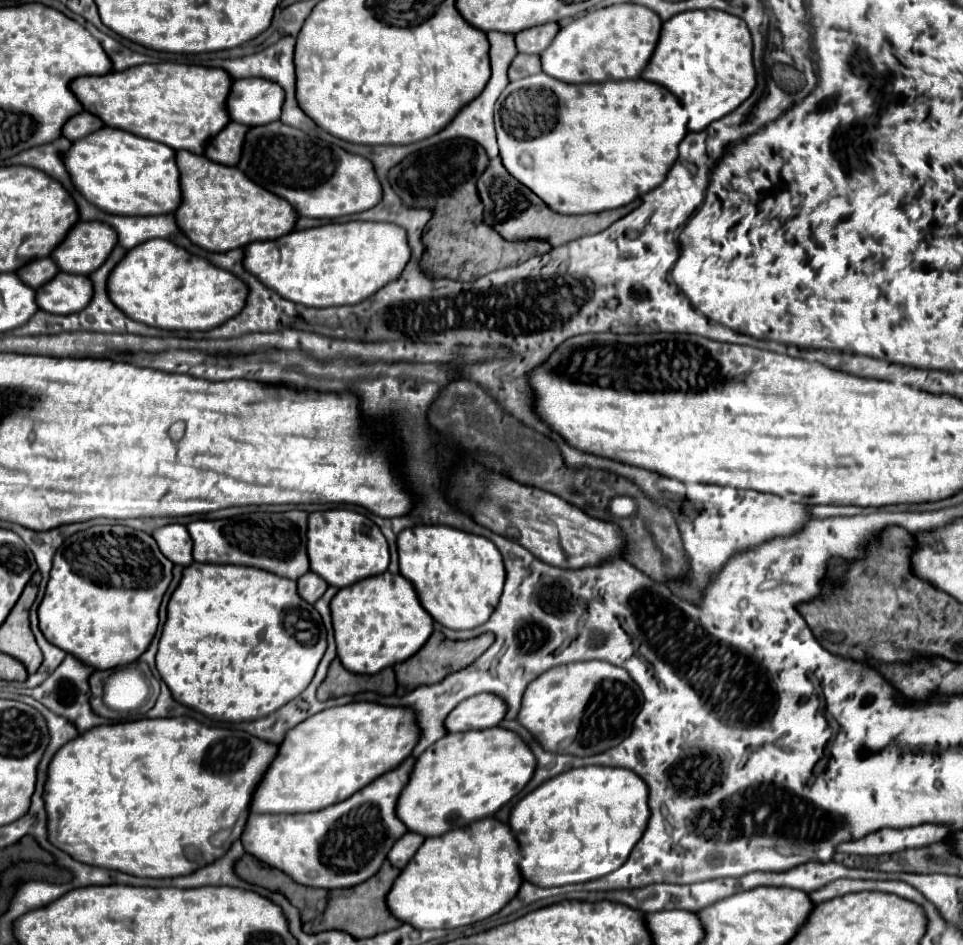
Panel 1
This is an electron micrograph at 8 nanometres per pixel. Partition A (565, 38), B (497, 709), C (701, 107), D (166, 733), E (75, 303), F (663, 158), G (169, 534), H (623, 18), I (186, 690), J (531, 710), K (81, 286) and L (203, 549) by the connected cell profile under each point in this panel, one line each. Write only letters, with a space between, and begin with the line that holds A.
A H
B
C
D
E K
F
G
I
J
L

